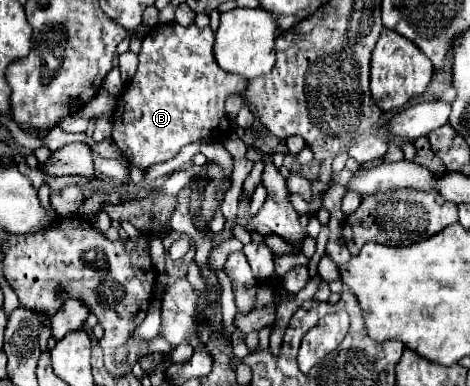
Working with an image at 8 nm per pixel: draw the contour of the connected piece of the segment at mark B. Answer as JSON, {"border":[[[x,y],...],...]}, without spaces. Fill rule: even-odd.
{"border":[[[176,22],[150,28],[146,38],[142,40],[142,52],[138,54],[138,70],[130,84],[124,88],[112,116],[112,140],[132,166],[148,168],[152,164],[172,160],[182,146],[202,138],[219,139],[230,128],[231,121],[224,110],[225,101],[230,94],[244,92],[246,78],[238,74],[226,74],[214,62],[212,46],[214,32],[210,28],[198,28],[196,24],[184,28]]]}

